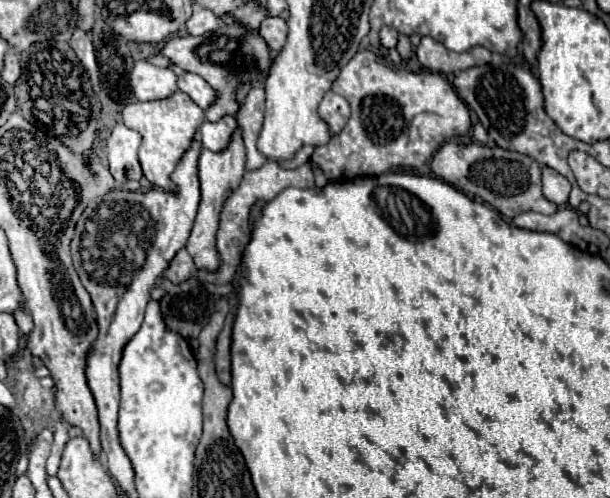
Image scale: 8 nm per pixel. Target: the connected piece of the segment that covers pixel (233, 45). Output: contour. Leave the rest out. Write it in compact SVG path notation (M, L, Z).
M234 23L230 27L222 27L218 31L212 31L212 33L200 35L200 37L194 37L194 35L170 37L164 43L162 55L166 55L174 65L204 77L220 93L214 107L210 107L206 111L208 121L218 121L224 115L236 115L236 111L240 107L238 99L236 99L238 87L242 83L254 85L254 83L264 81L268 77L268 71L274 61L270 55L270 47L260 37L260 33L254 29L248 29L240 23Z

